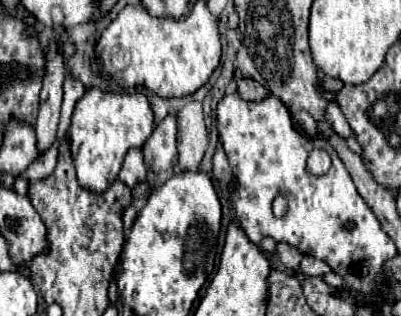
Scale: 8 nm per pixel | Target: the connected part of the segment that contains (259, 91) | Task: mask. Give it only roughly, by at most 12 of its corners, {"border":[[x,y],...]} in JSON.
{"border":[[235,76],[245,102],[261,102],[271,92],[253,78]]}

